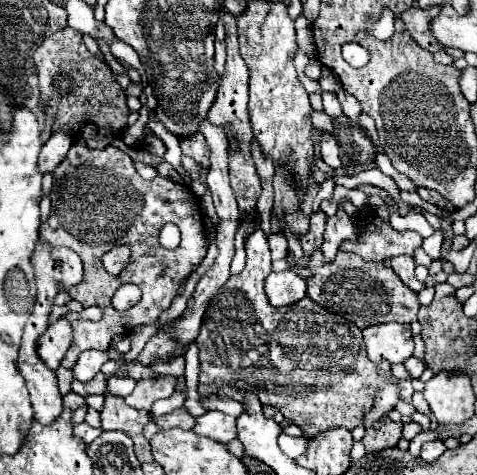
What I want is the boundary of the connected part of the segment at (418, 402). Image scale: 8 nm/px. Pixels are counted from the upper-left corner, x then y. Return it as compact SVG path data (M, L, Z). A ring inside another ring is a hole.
M414 392L414 394L412 396L412 404L417 411L419 411L429 417L429 419L431 421L430 429L435 429L436 425L438 425L438 422L437 422L435 416L433 415L433 413L431 412L429 405L424 400L422 392Z

